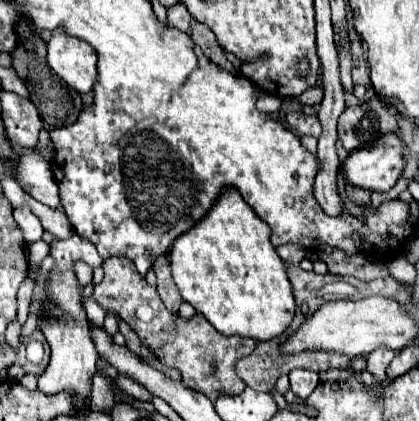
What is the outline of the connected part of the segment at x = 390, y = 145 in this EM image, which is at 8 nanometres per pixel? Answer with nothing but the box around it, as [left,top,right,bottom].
[339,135,403,191]

